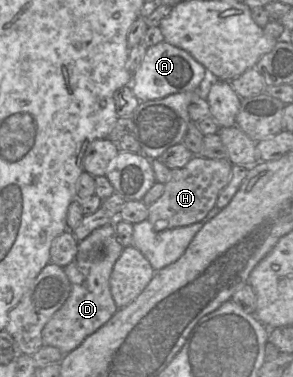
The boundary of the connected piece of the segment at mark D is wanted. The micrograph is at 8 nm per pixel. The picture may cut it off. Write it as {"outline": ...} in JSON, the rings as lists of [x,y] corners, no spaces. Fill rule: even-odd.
{"outline":[[[112,223],[95,229],[78,243],[76,256],[64,267],[71,284],[69,297],[44,326],[42,330],[43,345],[54,346],[63,354],[67,354],[77,348],[115,314],[118,307],[111,294],[110,276],[122,250],[123,246],[118,241]]]}

